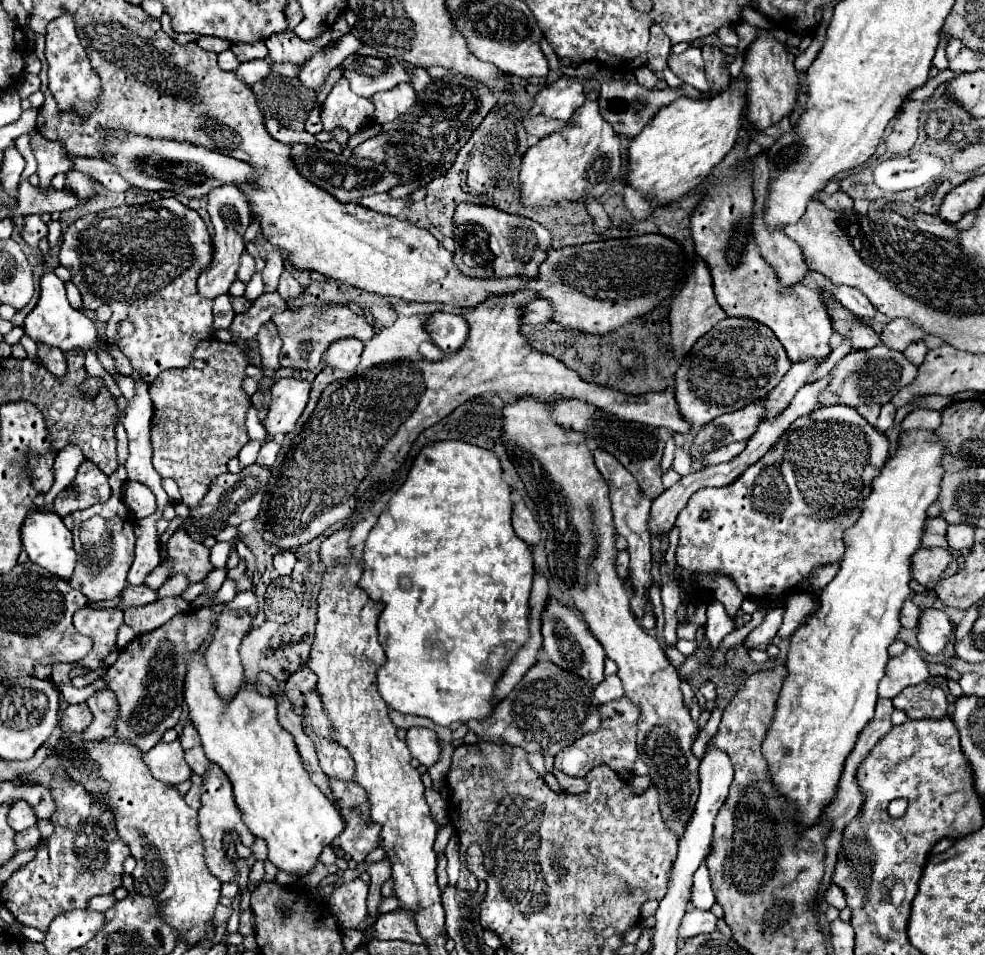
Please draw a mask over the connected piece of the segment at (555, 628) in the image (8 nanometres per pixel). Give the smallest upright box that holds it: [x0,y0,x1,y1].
[542,599,606,689]

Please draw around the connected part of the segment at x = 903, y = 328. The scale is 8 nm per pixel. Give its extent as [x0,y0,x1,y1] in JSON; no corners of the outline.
[880,321,924,351]

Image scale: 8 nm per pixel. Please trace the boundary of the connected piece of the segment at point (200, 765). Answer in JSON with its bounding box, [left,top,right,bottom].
[184,747,210,775]

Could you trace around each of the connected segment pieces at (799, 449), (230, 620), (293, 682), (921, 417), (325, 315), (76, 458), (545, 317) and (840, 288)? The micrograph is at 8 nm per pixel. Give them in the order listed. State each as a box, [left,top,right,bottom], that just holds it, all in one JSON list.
[[676,405,888,599],[206,589,258,701],[284,665,316,715],[900,409,941,433],[272,303,374,371],[34,445,84,507],[522,299,552,325],[808,271,876,319]]

